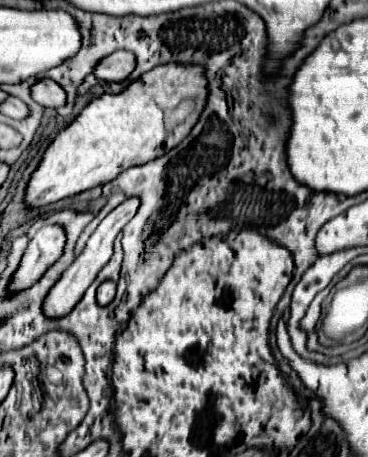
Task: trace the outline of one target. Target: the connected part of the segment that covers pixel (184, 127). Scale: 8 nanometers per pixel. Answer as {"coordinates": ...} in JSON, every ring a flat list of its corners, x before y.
{"coordinates":[[199,63,157,65,121,93,103,93,47,147,27,187,27,203,43,207,85,189,113,181,121,171,157,159,177,147,195,127,207,105,209,81]]}

